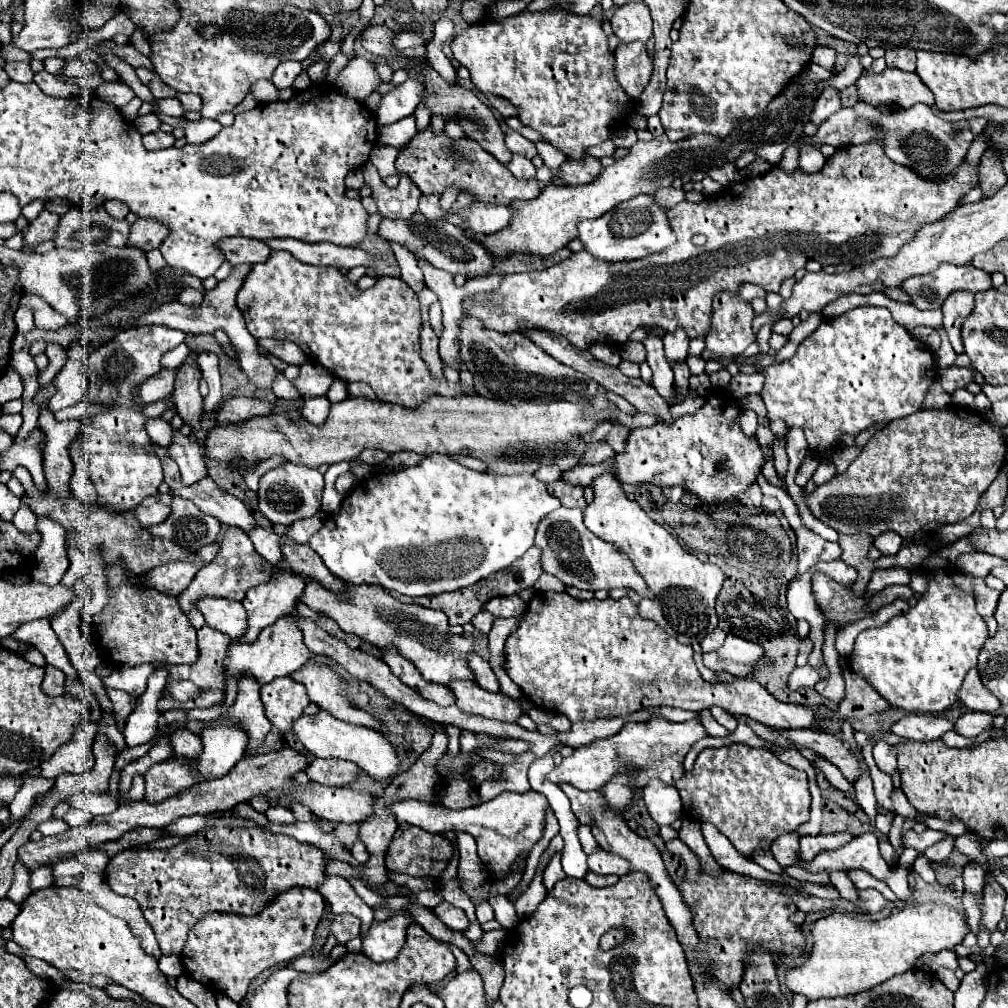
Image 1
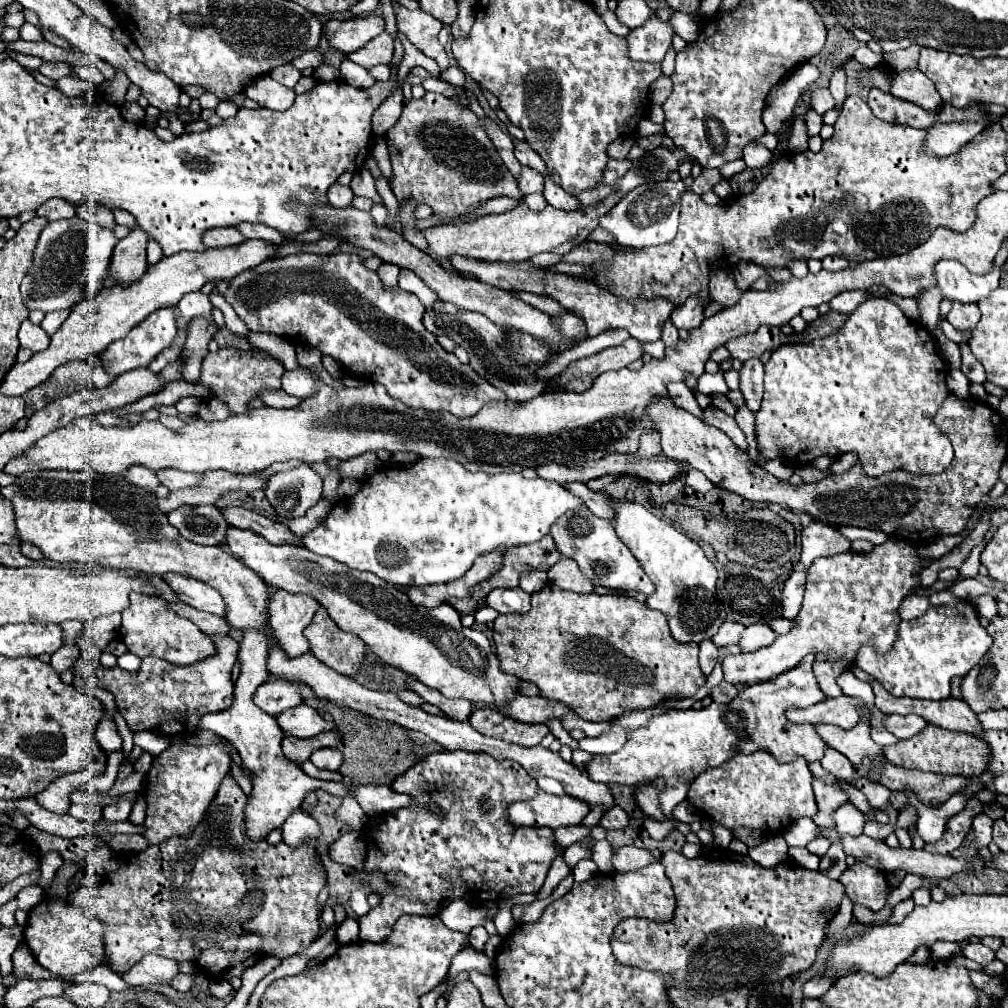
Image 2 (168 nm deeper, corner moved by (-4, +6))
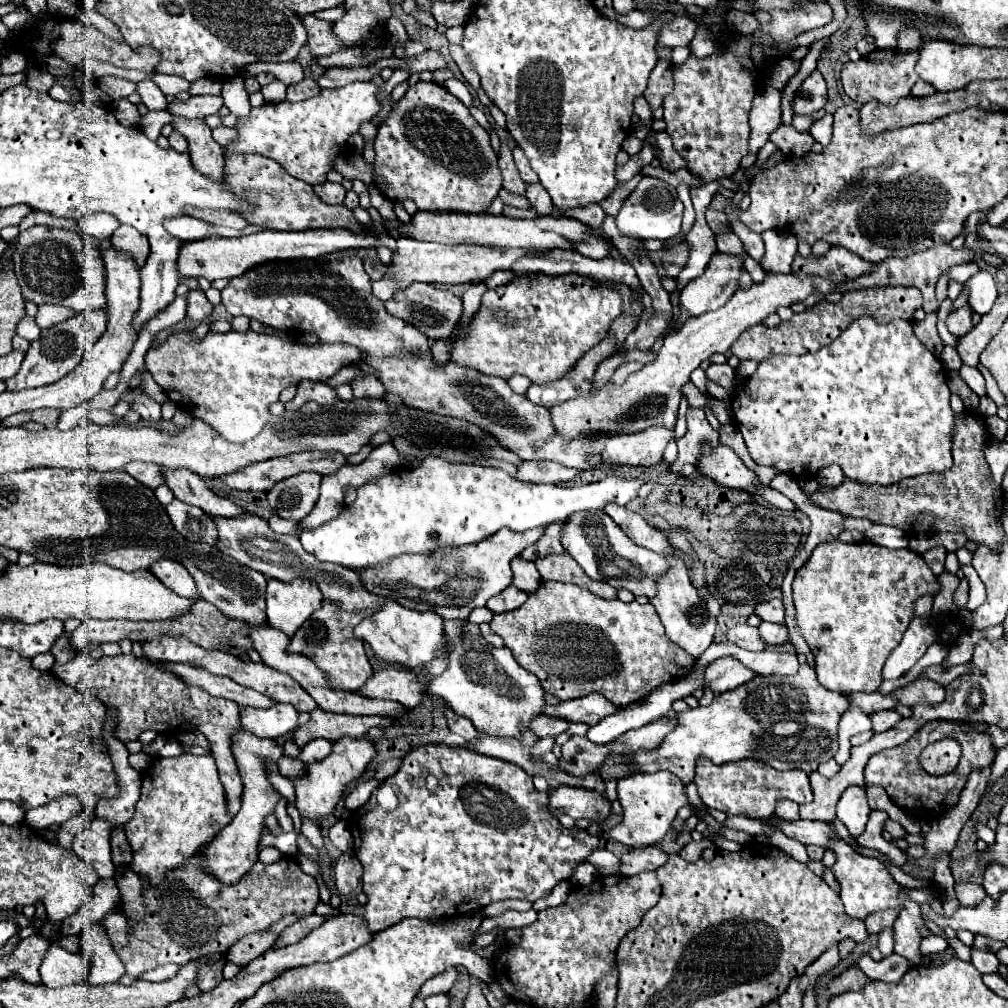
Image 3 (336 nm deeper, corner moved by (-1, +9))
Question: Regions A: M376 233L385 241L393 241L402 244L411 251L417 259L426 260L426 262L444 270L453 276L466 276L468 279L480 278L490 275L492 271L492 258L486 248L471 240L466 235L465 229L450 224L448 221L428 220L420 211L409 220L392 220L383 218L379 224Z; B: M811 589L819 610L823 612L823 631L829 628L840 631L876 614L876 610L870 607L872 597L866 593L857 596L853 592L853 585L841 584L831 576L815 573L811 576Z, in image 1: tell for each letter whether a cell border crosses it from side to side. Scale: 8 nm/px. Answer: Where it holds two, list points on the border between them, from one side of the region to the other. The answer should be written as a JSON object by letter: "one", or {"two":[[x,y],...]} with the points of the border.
{"A":"one","B":"one"}

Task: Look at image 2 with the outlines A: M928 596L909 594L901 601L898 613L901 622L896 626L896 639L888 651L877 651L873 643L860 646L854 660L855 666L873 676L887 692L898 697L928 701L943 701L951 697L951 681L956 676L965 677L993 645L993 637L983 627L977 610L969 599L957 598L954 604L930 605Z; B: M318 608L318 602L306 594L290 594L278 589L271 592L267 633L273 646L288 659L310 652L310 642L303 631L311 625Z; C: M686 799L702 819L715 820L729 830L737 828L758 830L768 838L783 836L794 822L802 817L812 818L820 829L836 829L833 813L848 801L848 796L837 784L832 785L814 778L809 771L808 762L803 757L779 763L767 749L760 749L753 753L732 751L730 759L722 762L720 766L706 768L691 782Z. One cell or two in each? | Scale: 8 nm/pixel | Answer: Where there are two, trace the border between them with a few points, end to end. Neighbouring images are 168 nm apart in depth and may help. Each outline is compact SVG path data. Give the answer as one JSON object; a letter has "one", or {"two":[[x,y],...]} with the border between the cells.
{"A":{"two":[[930,605],[918,617],[907,620],[901,619]]},"B":"one","C":{"two":[[814,778],[811,787],[817,811],[811,817]]}}

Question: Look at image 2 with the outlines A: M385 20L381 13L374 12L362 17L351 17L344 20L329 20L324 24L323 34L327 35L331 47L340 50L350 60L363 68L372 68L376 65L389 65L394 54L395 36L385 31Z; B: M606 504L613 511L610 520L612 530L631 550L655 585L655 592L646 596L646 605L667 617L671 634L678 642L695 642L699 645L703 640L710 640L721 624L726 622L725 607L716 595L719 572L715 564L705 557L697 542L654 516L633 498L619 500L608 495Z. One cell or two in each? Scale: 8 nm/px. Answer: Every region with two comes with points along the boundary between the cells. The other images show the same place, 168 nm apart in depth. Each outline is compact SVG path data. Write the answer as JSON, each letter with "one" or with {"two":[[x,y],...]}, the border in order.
{"A":{"two":[[384,31],[365,44],[346,55]]},"B":"one"}

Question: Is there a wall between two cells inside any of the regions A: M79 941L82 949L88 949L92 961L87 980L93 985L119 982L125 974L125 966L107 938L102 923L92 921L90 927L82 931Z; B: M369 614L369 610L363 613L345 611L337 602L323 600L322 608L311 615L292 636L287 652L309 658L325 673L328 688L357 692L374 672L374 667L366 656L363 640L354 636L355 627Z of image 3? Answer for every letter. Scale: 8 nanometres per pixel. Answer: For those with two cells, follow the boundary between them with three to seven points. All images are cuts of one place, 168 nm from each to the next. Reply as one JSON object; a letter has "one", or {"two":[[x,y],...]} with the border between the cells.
{"A":"one","B":"one"}

